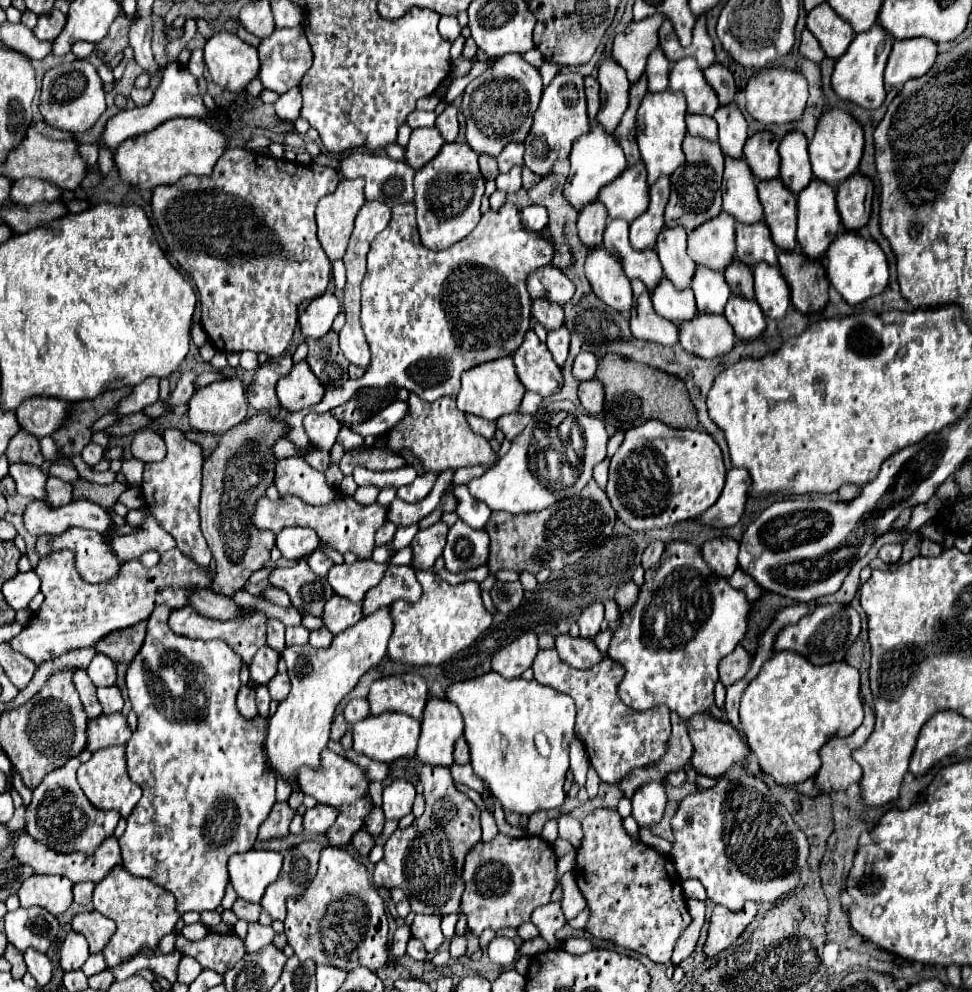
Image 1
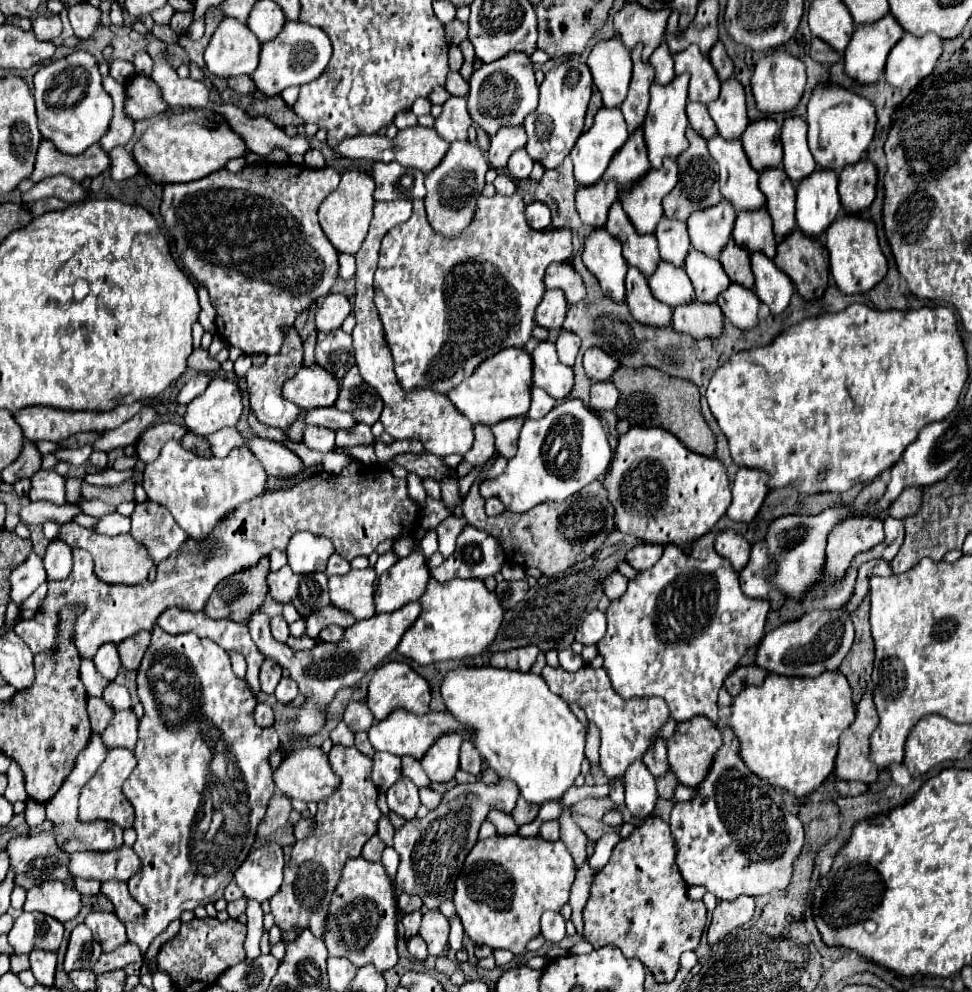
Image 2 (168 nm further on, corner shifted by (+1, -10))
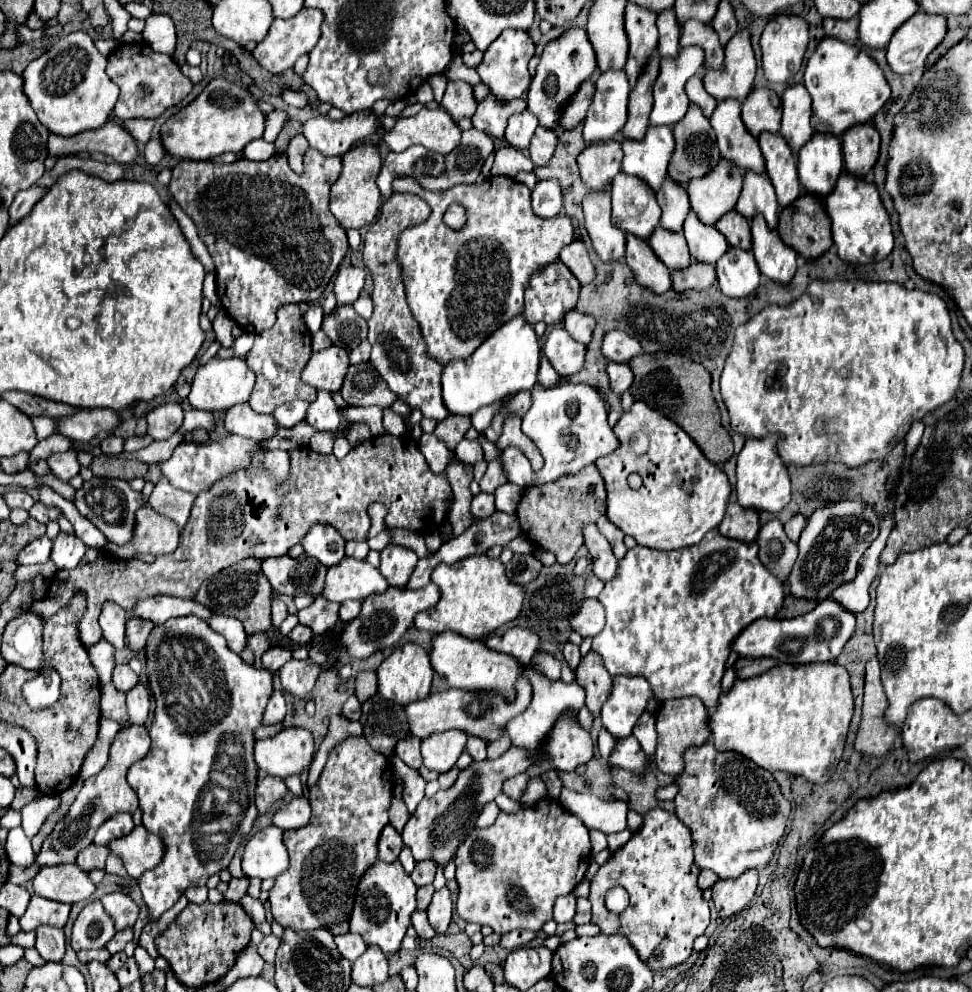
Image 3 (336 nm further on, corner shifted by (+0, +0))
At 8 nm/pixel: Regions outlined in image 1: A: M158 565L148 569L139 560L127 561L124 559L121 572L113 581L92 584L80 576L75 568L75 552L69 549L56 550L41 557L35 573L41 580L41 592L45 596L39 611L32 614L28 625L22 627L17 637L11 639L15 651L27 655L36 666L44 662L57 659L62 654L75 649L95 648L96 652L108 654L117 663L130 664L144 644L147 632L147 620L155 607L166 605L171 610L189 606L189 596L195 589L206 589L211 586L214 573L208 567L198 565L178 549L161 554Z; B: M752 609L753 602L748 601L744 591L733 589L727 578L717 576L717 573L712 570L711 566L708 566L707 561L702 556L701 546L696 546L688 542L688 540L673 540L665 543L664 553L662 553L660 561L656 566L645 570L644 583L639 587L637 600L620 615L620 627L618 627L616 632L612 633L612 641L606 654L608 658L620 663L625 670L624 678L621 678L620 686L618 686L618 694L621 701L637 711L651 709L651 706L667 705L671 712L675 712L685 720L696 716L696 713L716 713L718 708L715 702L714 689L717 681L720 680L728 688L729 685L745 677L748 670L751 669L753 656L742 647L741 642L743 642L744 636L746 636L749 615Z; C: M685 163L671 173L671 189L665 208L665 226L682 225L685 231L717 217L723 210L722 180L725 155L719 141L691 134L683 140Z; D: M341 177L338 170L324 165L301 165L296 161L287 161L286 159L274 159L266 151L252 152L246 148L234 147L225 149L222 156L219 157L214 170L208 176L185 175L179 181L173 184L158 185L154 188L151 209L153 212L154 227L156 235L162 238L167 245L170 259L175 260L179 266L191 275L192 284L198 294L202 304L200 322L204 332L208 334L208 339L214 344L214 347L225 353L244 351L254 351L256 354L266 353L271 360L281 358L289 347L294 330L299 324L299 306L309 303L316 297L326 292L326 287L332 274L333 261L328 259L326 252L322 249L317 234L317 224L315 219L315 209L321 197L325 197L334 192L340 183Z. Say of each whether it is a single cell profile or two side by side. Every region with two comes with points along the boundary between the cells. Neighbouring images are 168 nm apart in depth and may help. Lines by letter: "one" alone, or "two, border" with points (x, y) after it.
A: two, border (146, 621), (140, 620), (125, 628), (109, 632), (95, 647)
B: two, border (740, 644), (719, 661), (717, 665), (719, 679)
C: one
D: one

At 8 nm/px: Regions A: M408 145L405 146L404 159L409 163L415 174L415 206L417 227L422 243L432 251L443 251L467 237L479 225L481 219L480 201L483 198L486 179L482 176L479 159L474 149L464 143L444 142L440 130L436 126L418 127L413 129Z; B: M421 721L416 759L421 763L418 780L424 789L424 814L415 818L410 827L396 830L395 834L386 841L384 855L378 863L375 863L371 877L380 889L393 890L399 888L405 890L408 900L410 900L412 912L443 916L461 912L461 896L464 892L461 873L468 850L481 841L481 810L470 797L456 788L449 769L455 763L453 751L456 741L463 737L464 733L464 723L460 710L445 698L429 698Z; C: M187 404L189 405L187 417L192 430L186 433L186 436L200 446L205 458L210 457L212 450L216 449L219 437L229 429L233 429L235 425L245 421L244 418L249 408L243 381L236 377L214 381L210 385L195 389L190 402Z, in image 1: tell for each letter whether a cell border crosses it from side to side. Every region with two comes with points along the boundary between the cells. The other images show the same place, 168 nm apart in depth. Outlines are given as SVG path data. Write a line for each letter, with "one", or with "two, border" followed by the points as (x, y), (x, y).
A: two, border (445, 142), (430, 160), (416, 170)
B: two, border (421, 764), (446, 766), (448, 768)
C: two, border (192, 430), (211, 432), (218, 437)

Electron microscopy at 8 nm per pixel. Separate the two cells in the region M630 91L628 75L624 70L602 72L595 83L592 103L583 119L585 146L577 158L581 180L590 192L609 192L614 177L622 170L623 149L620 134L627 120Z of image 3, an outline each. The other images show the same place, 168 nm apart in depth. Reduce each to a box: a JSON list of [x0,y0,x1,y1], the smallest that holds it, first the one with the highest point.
[[583,70,631,145],[577,137,623,192]]

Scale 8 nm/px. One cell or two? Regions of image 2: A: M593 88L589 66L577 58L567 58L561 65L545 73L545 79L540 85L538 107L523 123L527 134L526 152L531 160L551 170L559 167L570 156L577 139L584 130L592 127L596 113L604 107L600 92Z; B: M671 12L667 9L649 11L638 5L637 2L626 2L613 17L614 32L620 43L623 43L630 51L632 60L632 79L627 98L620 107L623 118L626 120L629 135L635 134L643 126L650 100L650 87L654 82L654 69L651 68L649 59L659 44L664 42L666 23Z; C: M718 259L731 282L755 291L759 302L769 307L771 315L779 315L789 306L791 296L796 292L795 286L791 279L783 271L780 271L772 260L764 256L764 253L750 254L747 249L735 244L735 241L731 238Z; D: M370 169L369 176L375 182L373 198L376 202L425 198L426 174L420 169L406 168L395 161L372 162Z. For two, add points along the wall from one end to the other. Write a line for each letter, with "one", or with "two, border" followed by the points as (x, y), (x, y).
A: two, border (592, 89), (585, 112), (584, 129)
B: two, border (630, 52), (639, 43), (641, 45), (641, 59), (644, 62), (648, 62)
C: two, border (750, 254), (749, 264), (754, 281), (753, 289)
D: one

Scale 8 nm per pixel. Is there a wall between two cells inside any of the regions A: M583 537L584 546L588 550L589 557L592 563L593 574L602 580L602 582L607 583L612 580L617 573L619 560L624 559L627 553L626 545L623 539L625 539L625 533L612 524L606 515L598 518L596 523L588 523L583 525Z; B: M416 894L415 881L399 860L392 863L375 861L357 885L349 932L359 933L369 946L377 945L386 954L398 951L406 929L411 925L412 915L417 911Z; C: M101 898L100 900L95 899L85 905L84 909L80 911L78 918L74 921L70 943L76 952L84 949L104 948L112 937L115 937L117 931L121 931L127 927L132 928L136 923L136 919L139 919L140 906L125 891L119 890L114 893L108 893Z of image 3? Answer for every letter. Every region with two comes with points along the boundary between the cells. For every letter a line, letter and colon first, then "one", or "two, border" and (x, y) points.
A: two, border (596, 523), (599, 532), (609, 543), (613, 554), (618, 560)
B: one
C: two, border (100, 900), (100, 904), (111, 918), (117, 930)

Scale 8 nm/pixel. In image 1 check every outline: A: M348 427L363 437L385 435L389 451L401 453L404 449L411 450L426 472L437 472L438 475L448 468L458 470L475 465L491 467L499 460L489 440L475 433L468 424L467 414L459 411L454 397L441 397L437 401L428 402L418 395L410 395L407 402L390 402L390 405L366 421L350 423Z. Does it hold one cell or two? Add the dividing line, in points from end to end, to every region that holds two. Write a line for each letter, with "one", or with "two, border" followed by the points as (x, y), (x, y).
A: two, border (407, 402), (404, 415), (385, 434)

